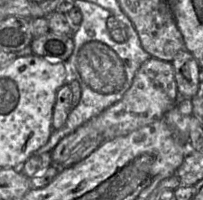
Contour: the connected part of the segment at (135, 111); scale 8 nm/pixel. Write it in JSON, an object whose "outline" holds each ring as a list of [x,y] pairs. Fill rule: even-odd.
{"outline":[[[151,57],[140,66],[130,88],[121,100],[88,120],[58,142],[51,151],[52,165],[60,166],[72,150],[84,139],[114,139],[163,119],[166,112],[178,105],[179,99],[174,68],[171,62]]]}

